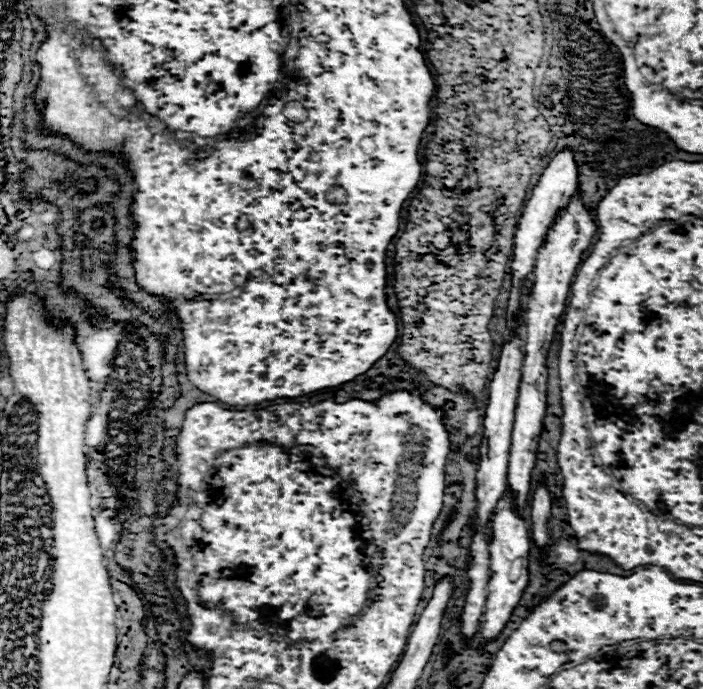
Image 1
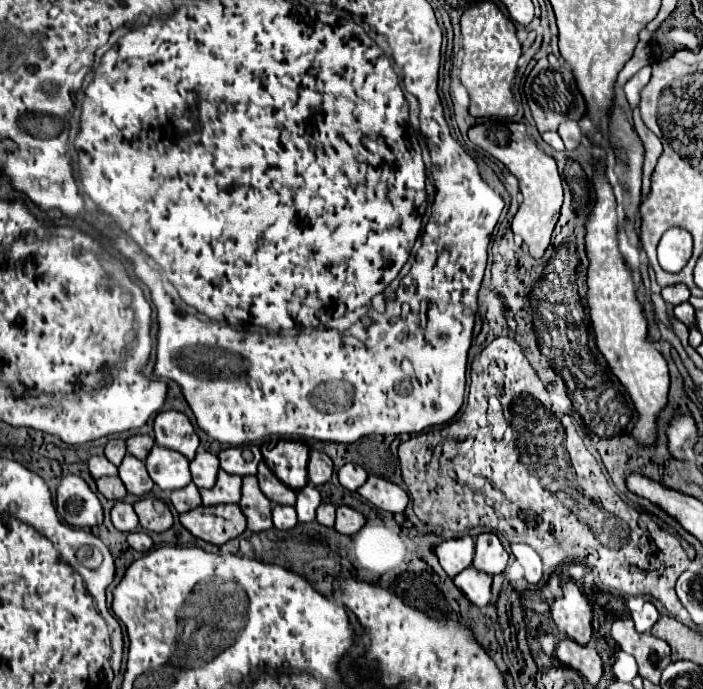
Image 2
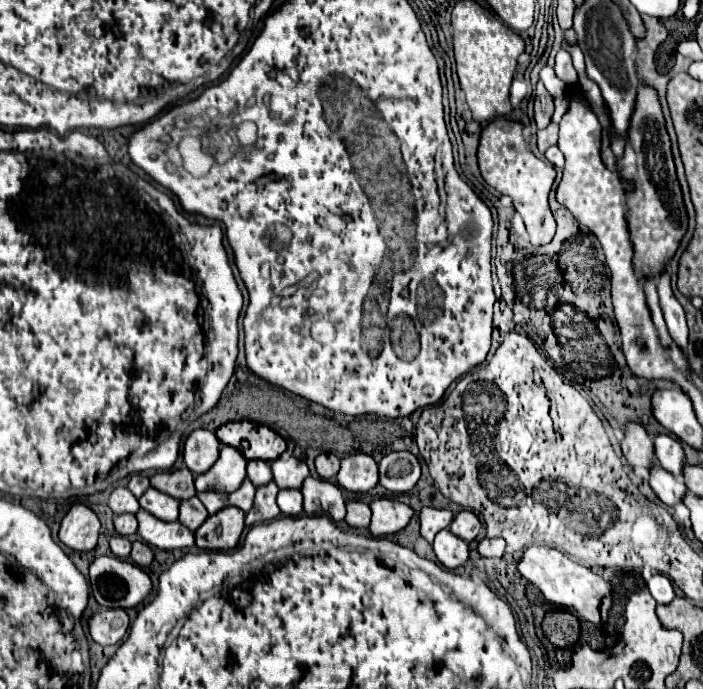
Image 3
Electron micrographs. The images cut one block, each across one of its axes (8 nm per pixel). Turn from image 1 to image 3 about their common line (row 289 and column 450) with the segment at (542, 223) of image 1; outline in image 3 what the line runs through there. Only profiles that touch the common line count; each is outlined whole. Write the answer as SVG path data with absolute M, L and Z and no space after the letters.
M422 508L420 512L420 534L426 542L432 544L434 536L448 528L452 522L452 512L450 510L438 510L438 508Z

